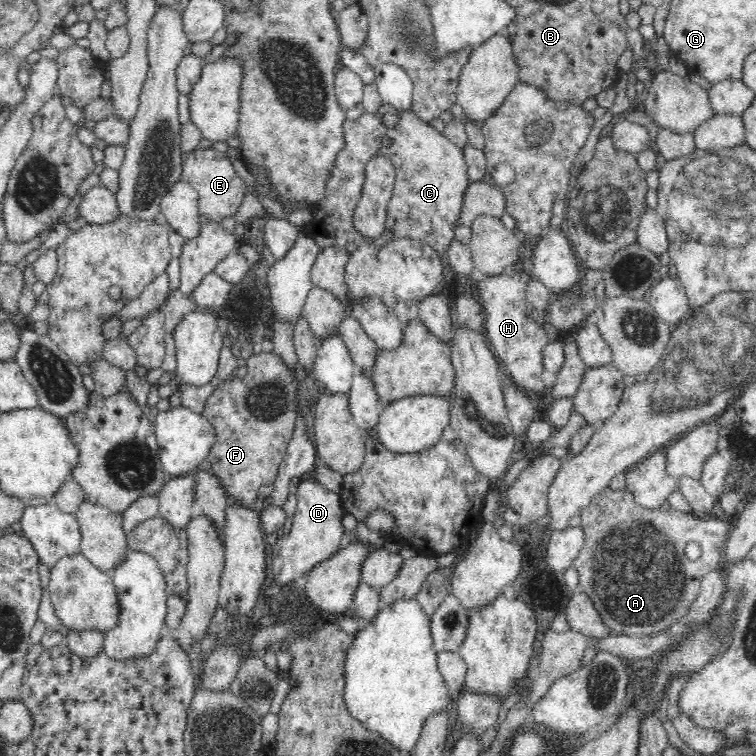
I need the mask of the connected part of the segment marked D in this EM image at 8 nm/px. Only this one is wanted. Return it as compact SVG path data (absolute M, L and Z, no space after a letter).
M302 481L296 495L296 512L287 523L284 539L269 548L269 600L278 597L279 588L283 584L294 581L295 578L310 572L316 564L334 556L336 551L340 550L341 540L344 538L342 518L345 512L336 492L327 490L319 483Z

